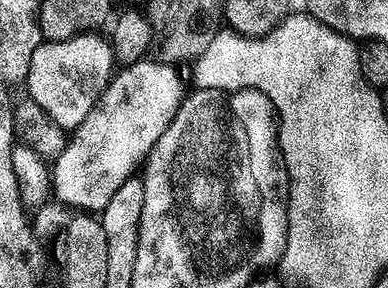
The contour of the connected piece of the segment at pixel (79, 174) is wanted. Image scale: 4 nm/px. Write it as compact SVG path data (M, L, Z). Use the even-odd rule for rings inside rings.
M142 60L134 66L118 69L109 87L101 94L97 105L87 112L87 120L79 124L77 129L68 135L63 152L52 163L54 199L58 198L65 206L70 206L73 212L99 212L107 208L111 196L129 178L138 173L139 167L153 151L153 145L163 136L163 132L171 124L175 112L181 106L181 99L186 97L187 90L181 87L178 67L160 60Z

